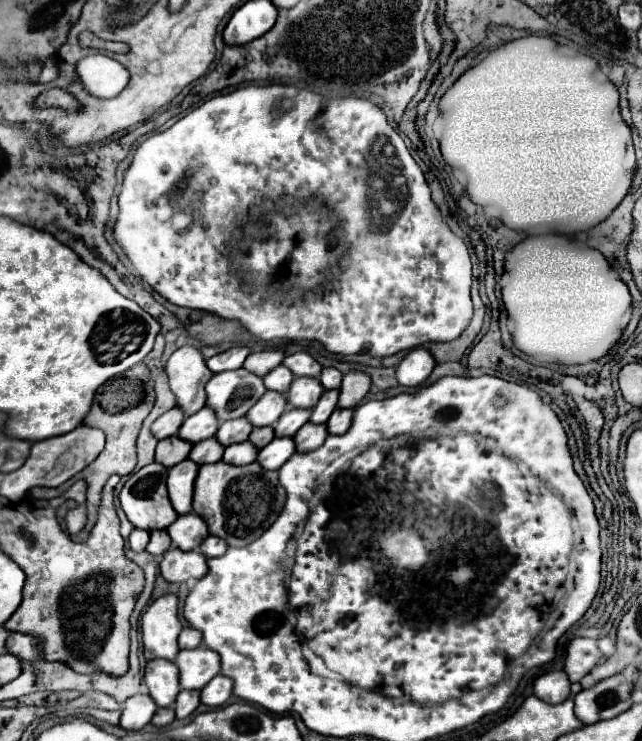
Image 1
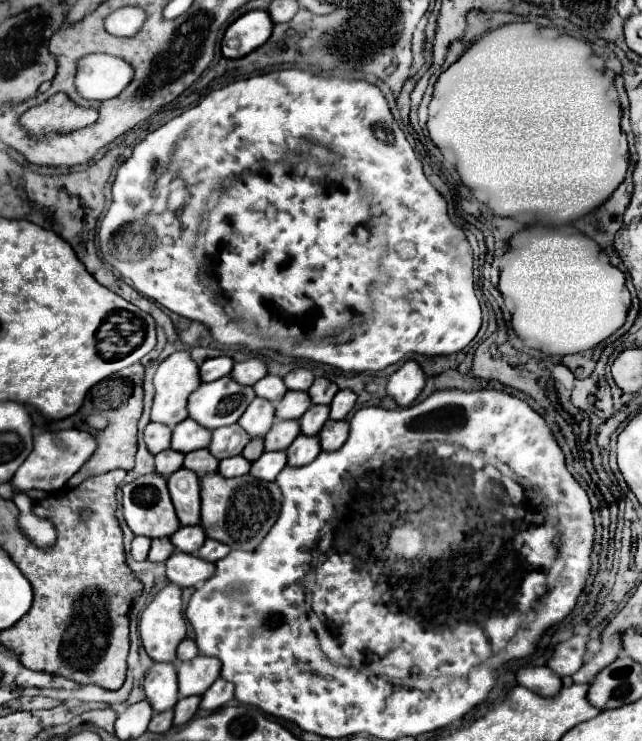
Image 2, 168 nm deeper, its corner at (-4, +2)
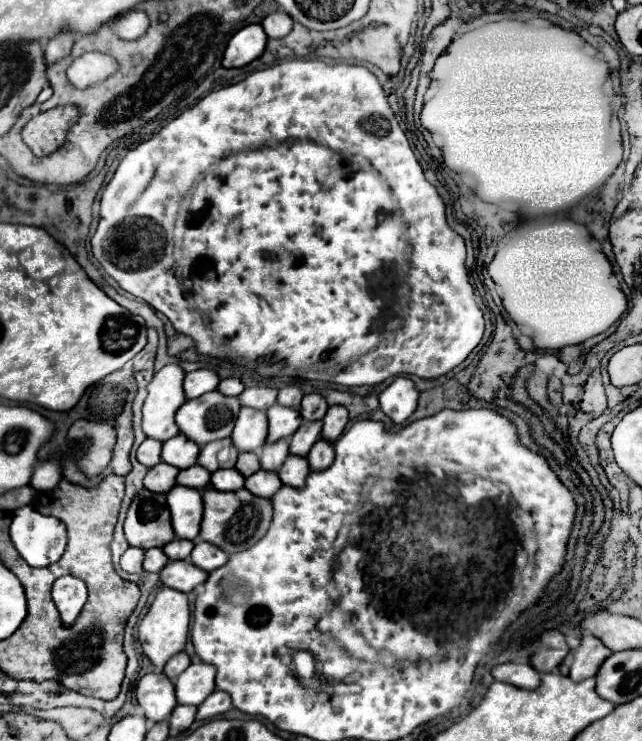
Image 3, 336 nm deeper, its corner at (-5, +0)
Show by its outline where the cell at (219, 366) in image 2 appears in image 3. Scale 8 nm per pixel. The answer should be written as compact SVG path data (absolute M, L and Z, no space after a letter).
M198 369L186 375L184 379L184 393L188 399L200 397L202 393L208 393L212 389L216 389L220 383L220 377L216 371L212 369Z

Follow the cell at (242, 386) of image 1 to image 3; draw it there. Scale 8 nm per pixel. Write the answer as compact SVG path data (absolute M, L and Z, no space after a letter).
M218 389L186 401L178 413L176 423L180 433L196 441L200 447L224 439L232 433L236 415L240 413L238 397L222 395Z

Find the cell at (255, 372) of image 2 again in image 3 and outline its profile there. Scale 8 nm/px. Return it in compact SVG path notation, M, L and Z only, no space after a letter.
M226 377L226 379L220 381L218 389L220 389L220 393L224 393L224 395L236 397L236 395L240 395L240 393L244 391L244 383L242 383L238 377Z

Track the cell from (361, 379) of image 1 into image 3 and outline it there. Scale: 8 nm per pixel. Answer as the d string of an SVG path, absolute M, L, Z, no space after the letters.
M332 405L322 421L324 421L322 437L328 441L336 441L348 423L348 409L342 405Z

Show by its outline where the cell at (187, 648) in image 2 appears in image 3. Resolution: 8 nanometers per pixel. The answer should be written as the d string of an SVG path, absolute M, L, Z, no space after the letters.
M180 651L180 653L176 653L176 655L166 663L164 673L166 673L170 679L176 679L188 665L190 665L188 653L186 653L186 651Z

